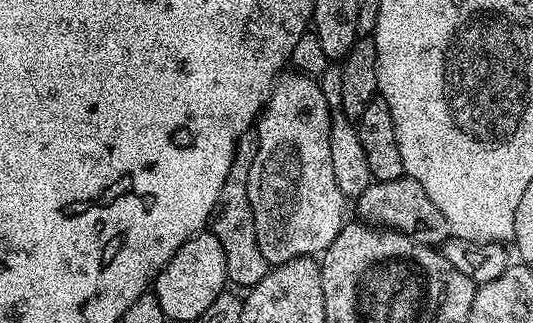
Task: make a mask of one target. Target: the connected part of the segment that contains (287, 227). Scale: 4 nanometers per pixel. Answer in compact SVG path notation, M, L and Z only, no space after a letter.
M300 74L292 75L286 75L276 81L256 121L257 153L253 156L253 165L250 166L249 176L247 175L245 180L247 194L251 198L259 250L271 266L298 260L301 256L313 258L324 253L347 223L347 197L340 192L335 171L332 169L330 131L335 119L334 113L328 106L327 98L321 93L320 83L316 79Z

